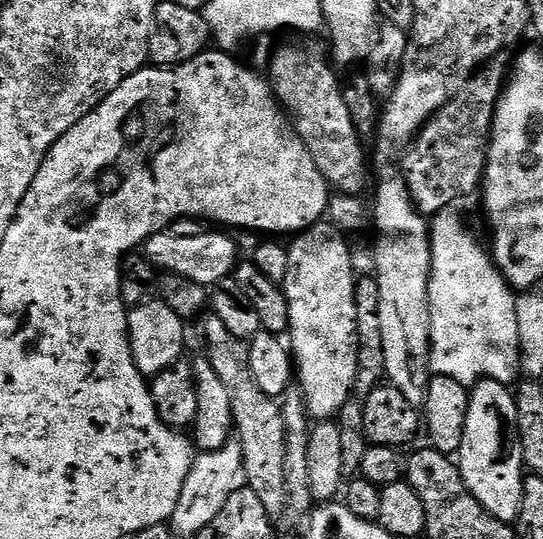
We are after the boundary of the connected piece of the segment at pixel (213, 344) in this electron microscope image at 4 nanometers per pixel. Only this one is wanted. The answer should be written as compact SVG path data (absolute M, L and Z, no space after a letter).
M203 312L192 322L192 342L199 346L201 357L212 364L216 376L228 391L228 401L232 403L232 416L237 441L242 444L242 472L245 485L260 499L260 504L272 516L284 511L284 448L286 429L281 405L256 384L252 376L249 341L232 336L220 316L213 312Z

